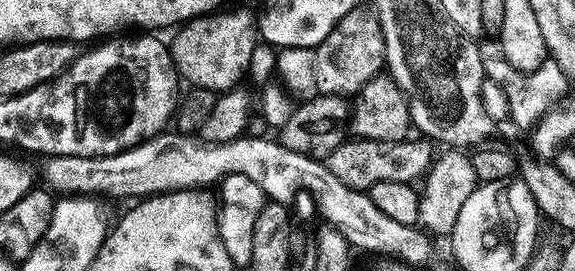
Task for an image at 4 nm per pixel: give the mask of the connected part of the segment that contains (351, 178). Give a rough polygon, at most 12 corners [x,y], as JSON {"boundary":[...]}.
{"boundary":[[347,139],[324,164],[353,189],[414,183],[436,156],[426,139]]}

